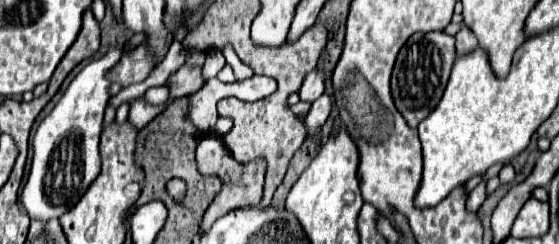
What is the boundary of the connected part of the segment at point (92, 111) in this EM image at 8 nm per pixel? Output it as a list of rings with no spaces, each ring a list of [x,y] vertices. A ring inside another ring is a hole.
[[[112,47],[104,57],[88,63],[68,85],[62,99],[44,117],[34,135],[34,159],[28,183],[22,191],[22,205],[34,219],[48,221],[70,211],[100,173],[100,133],[104,109],[110,101],[110,81],[106,71],[114,69],[122,57],[122,47]]]

